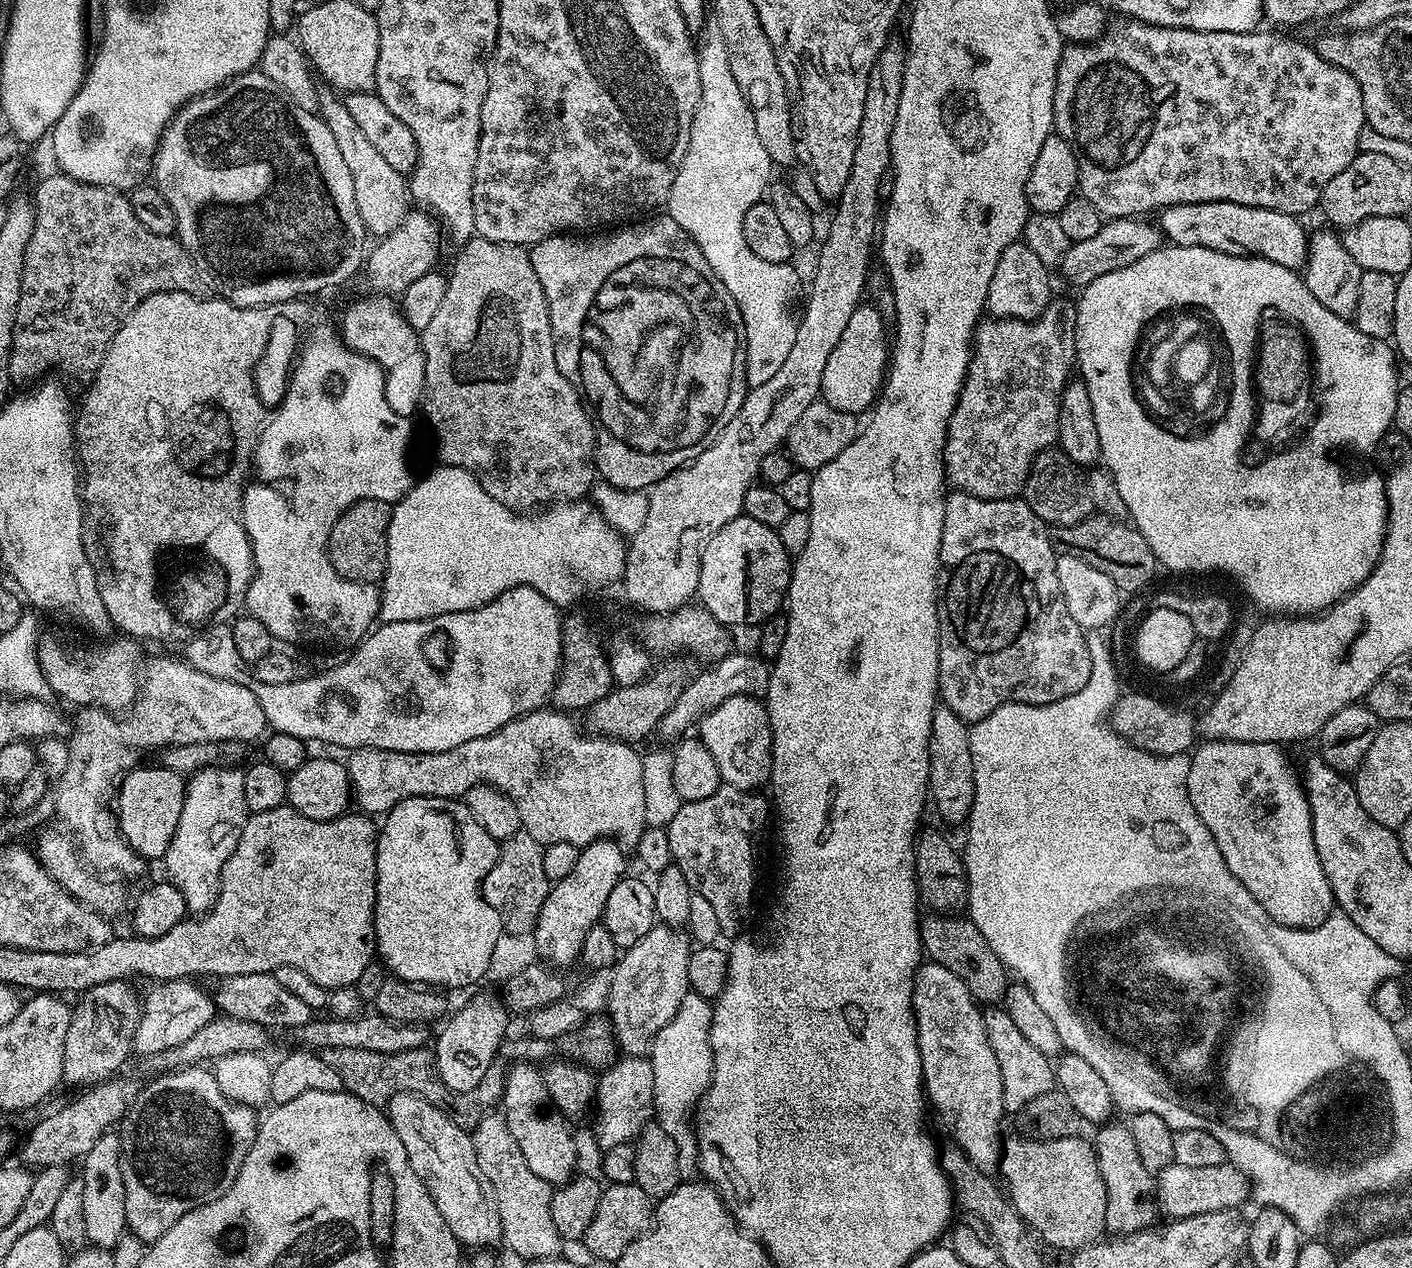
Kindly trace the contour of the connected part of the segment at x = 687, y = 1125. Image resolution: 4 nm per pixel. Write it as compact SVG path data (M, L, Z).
M689 990L686 998L682 998L682 1006L678 1006L678 1014L674 1014L674 1018L670 1018L670 1022L666 1022L662 1030L658 1030L650 1053L654 1072L654 1120L662 1126L662 1130L666 1130L666 1134L670 1134L670 1138L674 1138L674 1146L678 1146L678 1174L684 1182L695 1181L698 1176L700 1154L696 1151L694 1113L697 1104L704 1097L704 1091L708 1089L712 1081L710 1030L712 1029L713 1005L703 995L701 996L696 993L696 990Z

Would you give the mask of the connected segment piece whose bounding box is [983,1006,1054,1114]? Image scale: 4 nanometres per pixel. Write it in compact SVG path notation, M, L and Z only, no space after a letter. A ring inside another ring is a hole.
M988 1006L983 1009L986 1026L986 1035L990 1040L990 1047L998 1058L999 1069L1002 1074L1002 1098L1004 1099L1005 1113L1023 1113L1024 1107L1034 1098L1053 1091L1054 1064L1049 1057L1042 1054L1031 1044L1025 1036L1014 1026L1010 1014L1003 1006Z

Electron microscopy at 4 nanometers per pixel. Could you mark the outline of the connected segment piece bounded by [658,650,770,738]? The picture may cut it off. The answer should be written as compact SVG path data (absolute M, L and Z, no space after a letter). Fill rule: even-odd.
M732 650L721 660L709 663L705 668L708 668L705 672L700 672L697 676L695 673L682 690L682 694L678 694L678 702L674 702L674 706L670 706L670 710L664 715L662 722L659 724L659 734L676 736L675 738L683 737L687 733L684 731L691 724L693 727L708 709L719 704L721 700L731 696L754 696L760 698L768 691L770 664L759 654L751 656L748 652Z

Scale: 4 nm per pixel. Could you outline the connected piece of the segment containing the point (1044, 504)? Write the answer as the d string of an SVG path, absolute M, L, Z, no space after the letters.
M1056 446L1036 456L1022 496L1038 518L1054 528L1077 525L1095 513L1087 473Z

